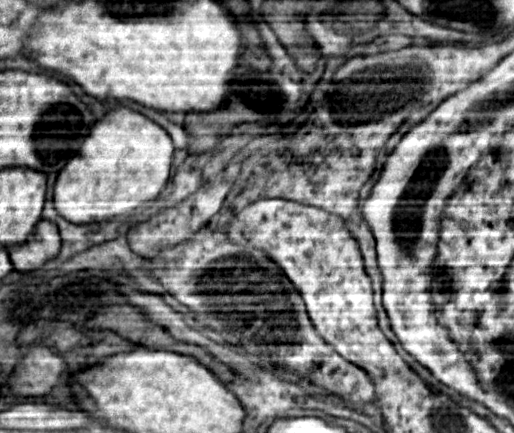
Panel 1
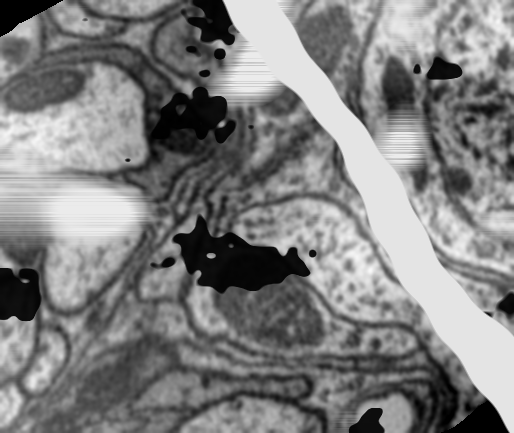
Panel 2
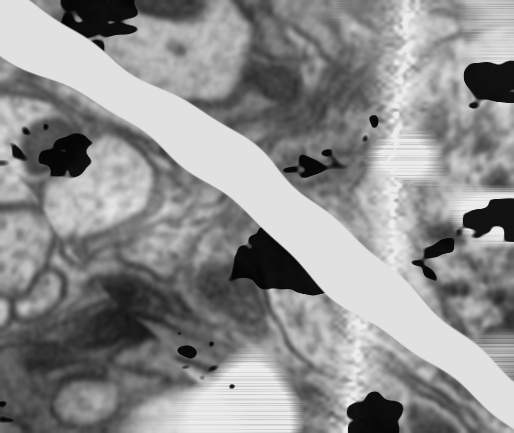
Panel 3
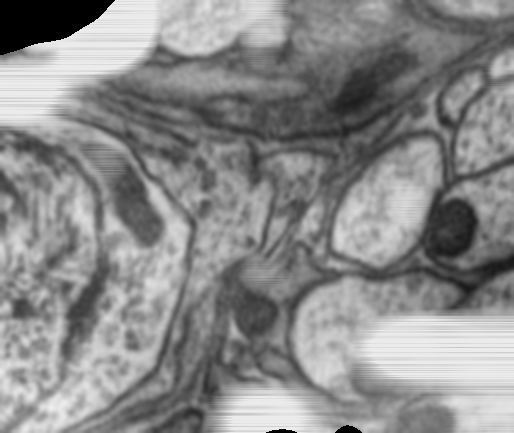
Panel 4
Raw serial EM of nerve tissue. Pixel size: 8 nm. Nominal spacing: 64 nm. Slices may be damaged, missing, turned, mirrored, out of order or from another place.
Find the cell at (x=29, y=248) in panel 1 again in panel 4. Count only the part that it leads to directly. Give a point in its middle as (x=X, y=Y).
(x=462, y=88)

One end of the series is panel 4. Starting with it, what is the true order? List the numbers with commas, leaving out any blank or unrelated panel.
4, 3, 2, 1

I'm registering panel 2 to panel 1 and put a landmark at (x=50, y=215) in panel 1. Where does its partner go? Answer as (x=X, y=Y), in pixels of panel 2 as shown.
(x=46, y=317)

